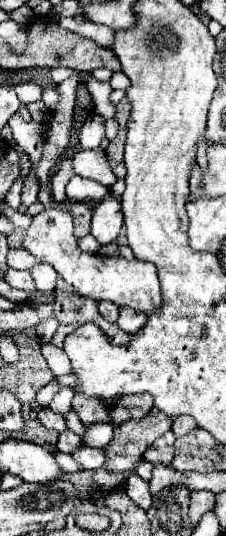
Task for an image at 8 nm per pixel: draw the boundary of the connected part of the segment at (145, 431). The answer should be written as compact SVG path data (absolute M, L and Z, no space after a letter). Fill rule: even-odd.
M152 408L146 418L140 420L130 420L120 426L116 426L116 434L112 442L102 448L106 454L104 468L110 472L128 472L132 470L140 460L146 448L162 434L166 434L172 426L172 418L166 416L164 412ZM128 424L138 424L134 428L128 428Z

